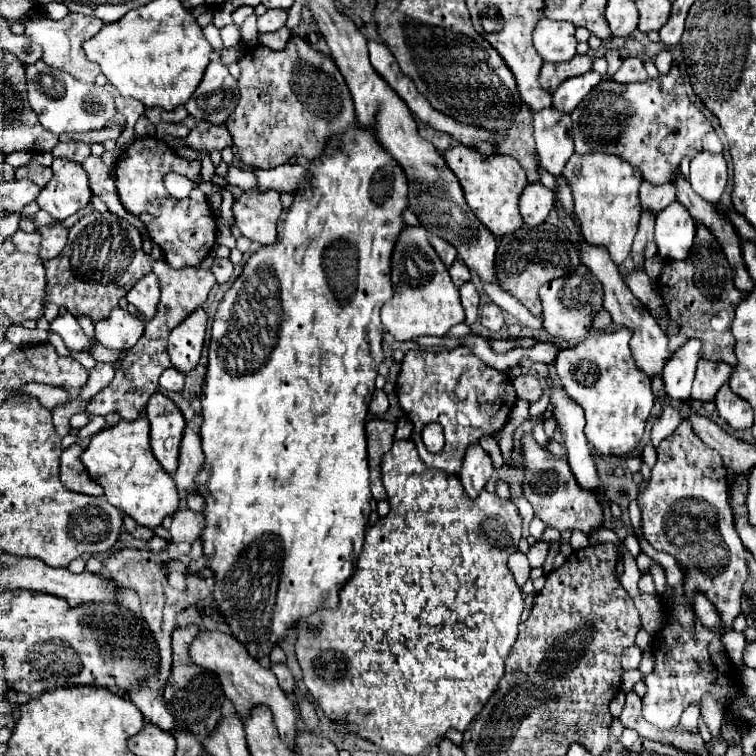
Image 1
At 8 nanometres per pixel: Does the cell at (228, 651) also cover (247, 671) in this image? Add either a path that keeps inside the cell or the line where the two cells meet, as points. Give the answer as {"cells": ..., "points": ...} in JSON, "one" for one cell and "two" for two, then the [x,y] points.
{"cells":"one","points":[[241,668]]}

